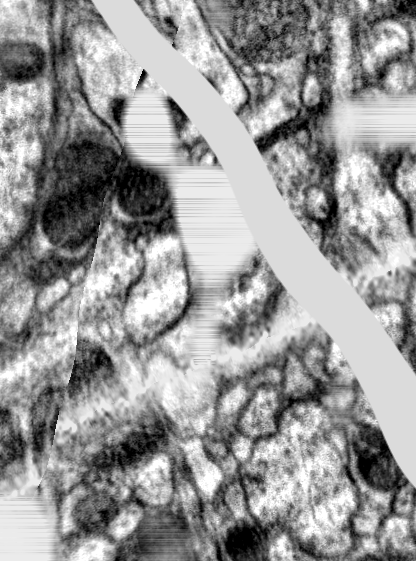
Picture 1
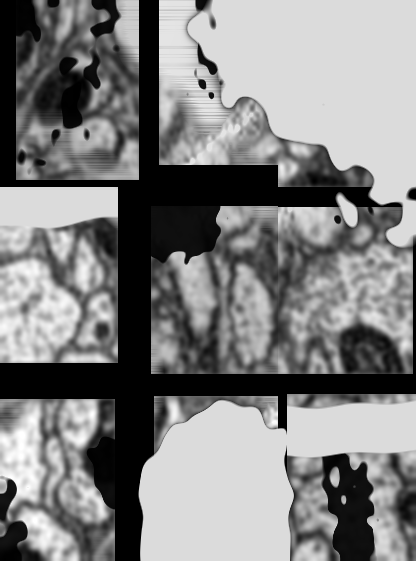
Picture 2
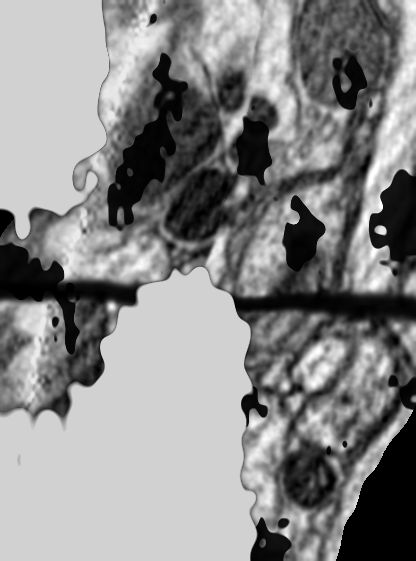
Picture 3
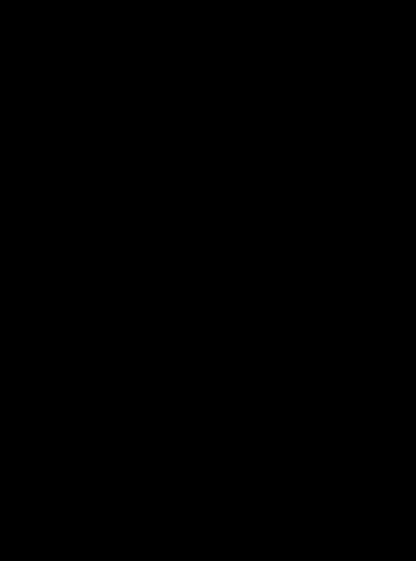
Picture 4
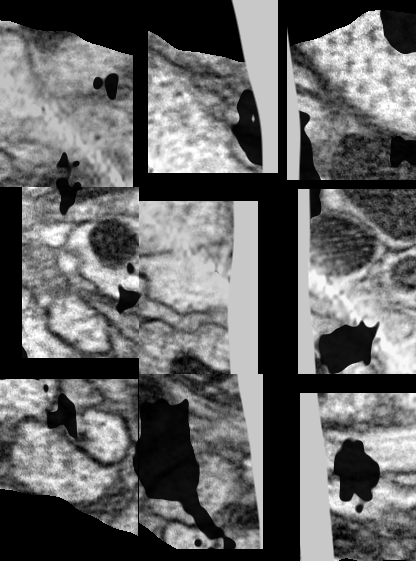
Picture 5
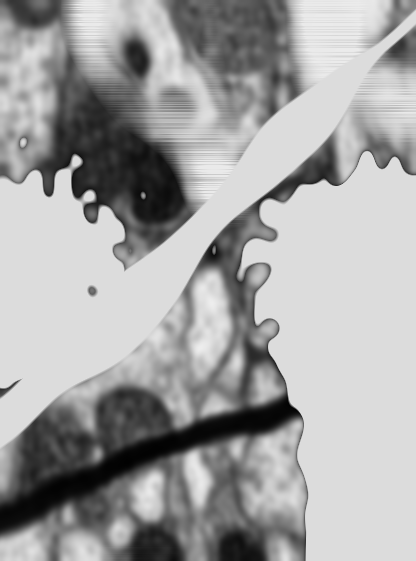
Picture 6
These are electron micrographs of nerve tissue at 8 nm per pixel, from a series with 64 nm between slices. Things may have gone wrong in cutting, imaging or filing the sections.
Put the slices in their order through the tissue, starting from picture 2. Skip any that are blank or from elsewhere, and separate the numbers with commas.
2, 5, 3, 6, 1

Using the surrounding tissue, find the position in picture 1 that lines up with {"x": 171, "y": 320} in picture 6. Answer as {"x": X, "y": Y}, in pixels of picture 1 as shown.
{"x": 120, "y": 272}

